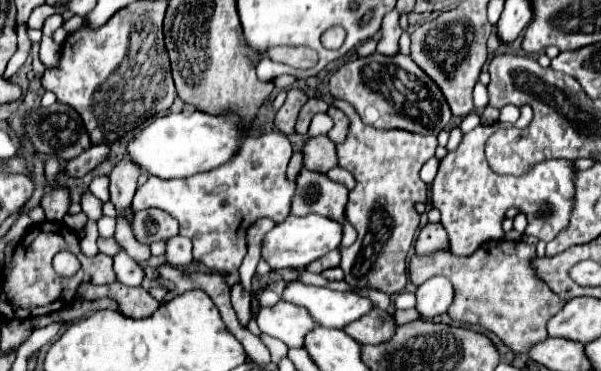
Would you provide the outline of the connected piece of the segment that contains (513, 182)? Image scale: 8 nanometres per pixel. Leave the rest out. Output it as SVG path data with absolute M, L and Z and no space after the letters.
M529 105L520 108L520 118L516 124L506 122L494 122L476 126L468 134L464 134L460 146L450 152L438 168L438 174L430 186L430 200L432 206L442 212L442 224L448 230L450 236L450 252L456 256L470 256L482 242L500 240L502 238L502 220L504 212L508 208L518 208L526 214L528 226L526 234L536 236L538 240L550 242L554 240L566 226L570 224L570 210L574 206L574 160L566 158L546 160L546 164L534 166L526 176L498 176L490 170L488 164L484 164L484 144L486 140L500 128L516 126L526 128L533 119L533 111Z

